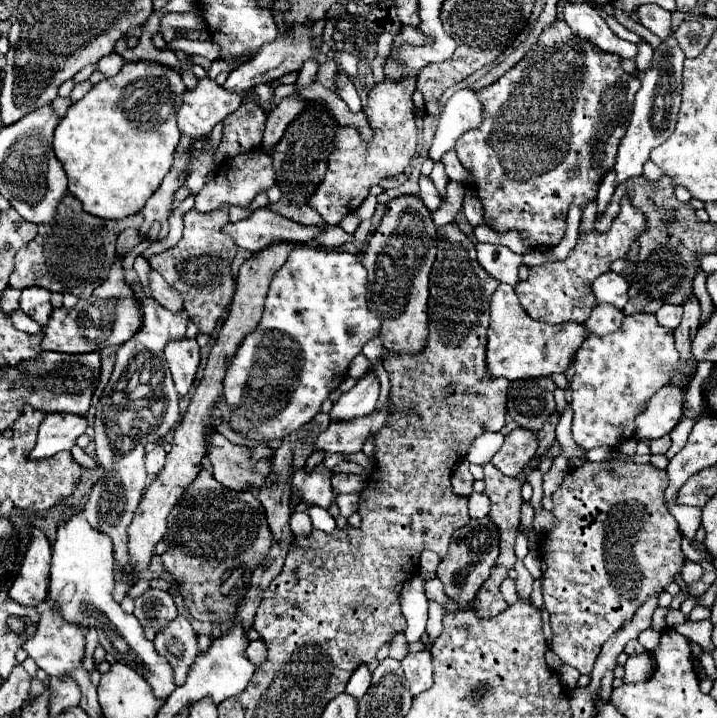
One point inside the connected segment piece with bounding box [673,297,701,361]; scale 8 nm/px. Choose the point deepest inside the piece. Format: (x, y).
(684, 334)

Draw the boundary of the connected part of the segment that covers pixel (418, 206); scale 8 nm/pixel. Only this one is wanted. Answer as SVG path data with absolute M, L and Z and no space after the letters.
M397 197L387 203L387 213L381 221L381 227L375 235L369 237L365 253L359 255L361 265L369 273L369 293L367 303L373 315L381 319L381 333L379 339L383 341L385 349L391 353L419 353L421 347L427 345L427 297L429 297L429 271L435 261L437 241L435 241L435 223L431 213L425 209L419 197Z

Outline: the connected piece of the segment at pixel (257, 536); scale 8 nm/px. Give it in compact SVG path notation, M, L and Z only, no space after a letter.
M205 469L197 475L191 487L169 513L167 535L169 549L161 555L165 569L179 585L179 593L187 611L197 621L225 623L235 617L235 607L243 591L221 595L223 575L237 563L243 563L253 571L263 563L271 549L271 531L265 519L263 505L253 493L235 493L223 487Z

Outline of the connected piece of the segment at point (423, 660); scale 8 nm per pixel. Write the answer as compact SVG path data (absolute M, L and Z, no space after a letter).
M427 649L419 653L409 653L401 661L401 665L405 669L405 677L409 681L409 691L413 697L429 689L429 685L433 683L433 663Z

